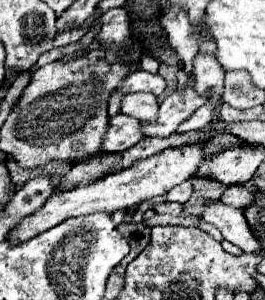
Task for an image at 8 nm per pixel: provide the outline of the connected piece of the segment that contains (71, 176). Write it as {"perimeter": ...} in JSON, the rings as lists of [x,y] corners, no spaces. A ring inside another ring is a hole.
{"perimeter":[[[110,154],[110,156],[98,156],[94,160],[86,160],[86,162],[78,162],[72,166],[72,170],[62,176],[62,188],[58,188],[60,192],[78,188],[78,186],[88,186],[98,182],[100,178],[108,176],[110,170],[114,170],[120,164],[122,156],[120,154]]]}

